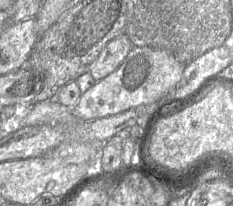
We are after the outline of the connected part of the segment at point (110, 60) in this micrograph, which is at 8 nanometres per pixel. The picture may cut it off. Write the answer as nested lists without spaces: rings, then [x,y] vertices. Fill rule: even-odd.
[[[125,33],[109,41],[91,66],[93,79],[97,82],[114,72],[132,48],[133,44]]]

